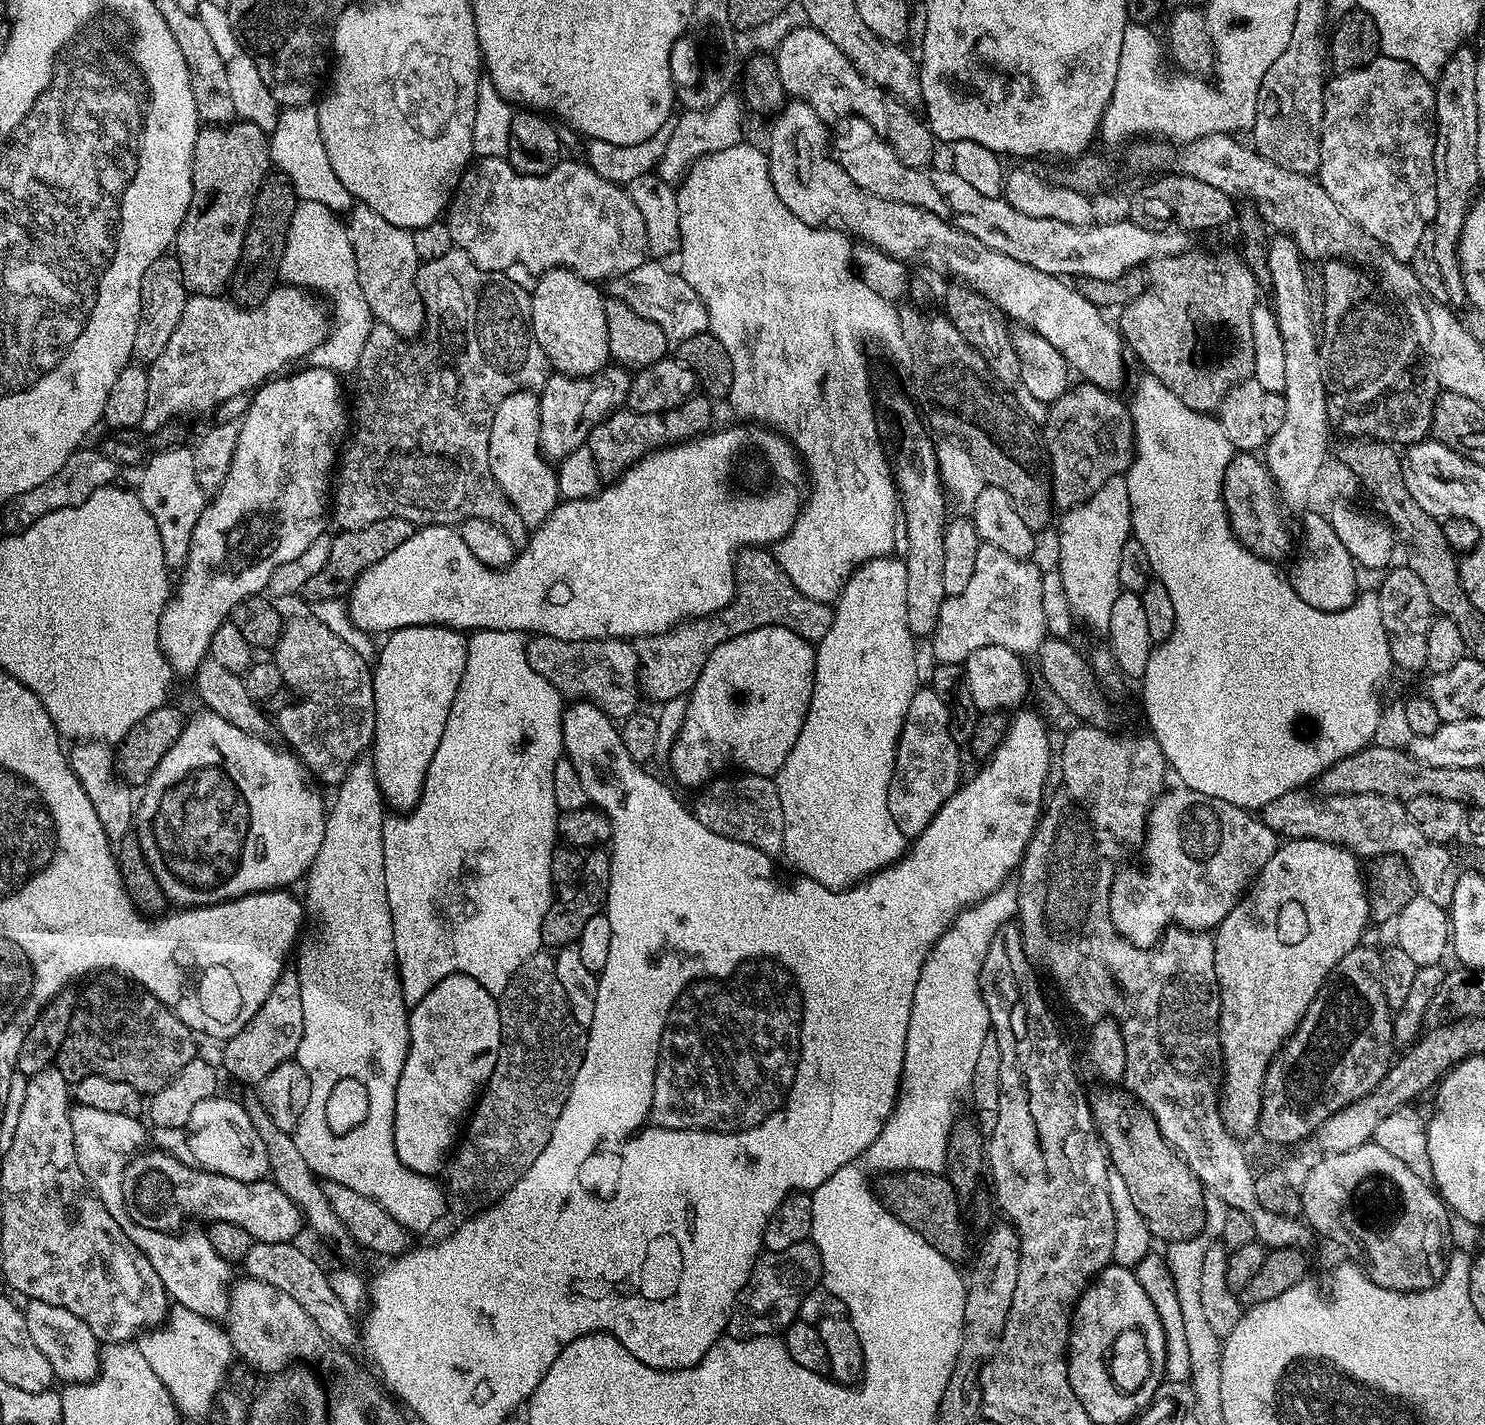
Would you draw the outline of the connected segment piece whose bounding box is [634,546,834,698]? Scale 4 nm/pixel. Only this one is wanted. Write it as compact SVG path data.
M763 547L745 548L736 557L736 590L736 597L721 612L707 618L689 620L660 636L642 636L635 641L640 663L640 690L645 697L667 698L687 693L698 682L698 674L702 674L706 658L710 658L710 654L714 654L722 642L738 634L773 624L794 630L794 634L803 640L819 642L832 625L833 605L806 598L806 594L802 594L794 582L790 582L775 555Z

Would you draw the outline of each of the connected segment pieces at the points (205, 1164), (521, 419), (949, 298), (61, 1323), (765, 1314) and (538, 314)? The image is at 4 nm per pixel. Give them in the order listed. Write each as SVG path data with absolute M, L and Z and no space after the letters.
M217 1094L206 1098L206 1102L198 1102L198 1106L190 1110L187 1132L188 1152L203 1171L239 1180L263 1180L268 1176L266 1146L239 1099L227 1100L223 1094Z
M518 391L500 403L490 430L488 461L498 486L529 530L539 528L561 503L553 465L540 451L540 397L536 392Z
M952 282L949 285L944 292L943 315L952 320L958 334L962 334L962 338L966 338L966 342L970 342L974 350L978 350L978 354L984 359L985 369L1001 385L1012 386L1012 383L1015 385L1020 379L1020 367L1018 366L1018 354L1012 345L1012 332L1010 328L1007 328L1009 325L1005 317L985 296L978 294L968 285L959 282Z
M28 1300L22 1311L26 1318L26 1330L30 1330L30 1338L34 1338L34 1346L42 1350L42 1358L50 1362L52 1375L65 1385L84 1384L96 1379L100 1364L101 1341L70 1310L62 1310L58 1306L50 1306L41 1300Z
M805 1242L786 1250L765 1251L752 1268L746 1286L736 1297L736 1307L732 1309L732 1319L726 1329L727 1335L738 1340L776 1336L778 1330L787 1328L799 1317L802 1298L821 1280L822 1261L815 1244Z
M551 268L549 272L539 273L536 289L531 289L532 297L532 333L538 346L544 351L549 365L557 373L566 376L593 376L609 367L608 335L606 334L606 310L604 309L605 297L595 283L583 280L576 272L569 268Z

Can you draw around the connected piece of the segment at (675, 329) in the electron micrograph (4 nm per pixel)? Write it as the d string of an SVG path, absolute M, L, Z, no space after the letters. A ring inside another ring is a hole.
M645 262L626 274L615 277L611 281L611 295L615 299L626 302L630 310L642 314L642 318L650 318L658 326L662 326L664 333L668 335L669 341L679 342L686 338L694 338L694 334L702 334L709 331L708 311L698 298L695 290L684 281L679 271L667 268L667 263Z

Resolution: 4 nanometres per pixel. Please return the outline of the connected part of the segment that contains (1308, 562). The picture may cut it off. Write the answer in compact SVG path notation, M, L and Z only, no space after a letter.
M1308 510L1304 514L1302 540L1298 542L1296 550L1298 556L1292 568L1292 574L1288 576L1289 584L1308 606L1323 612L1346 609L1358 595L1357 565L1349 551L1339 541L1338 536L1334 534L1332 521L1323 511Z

